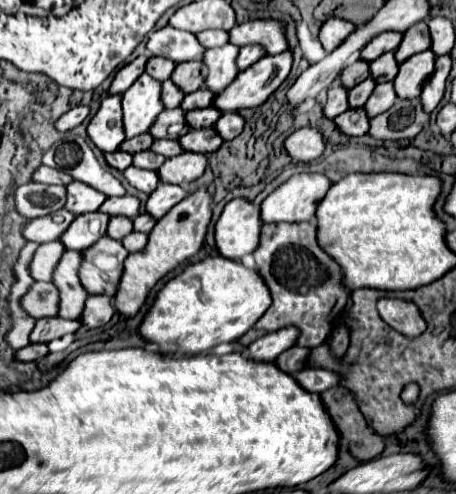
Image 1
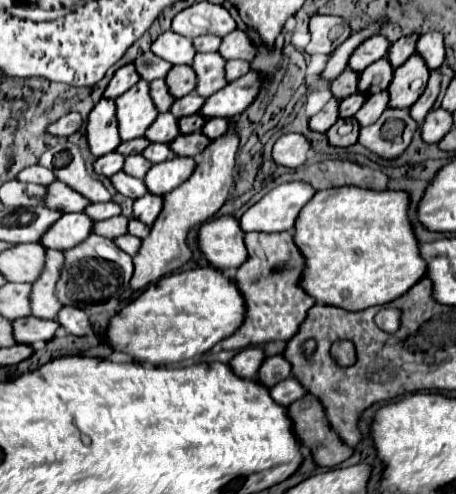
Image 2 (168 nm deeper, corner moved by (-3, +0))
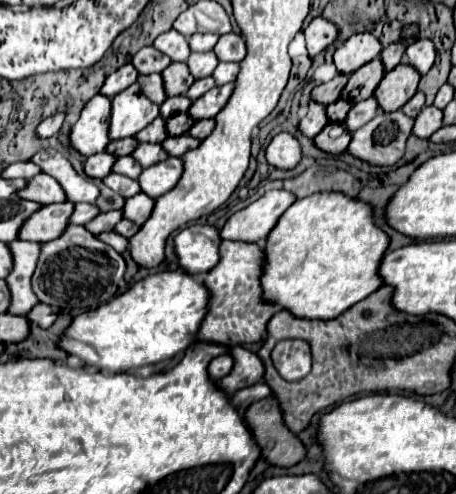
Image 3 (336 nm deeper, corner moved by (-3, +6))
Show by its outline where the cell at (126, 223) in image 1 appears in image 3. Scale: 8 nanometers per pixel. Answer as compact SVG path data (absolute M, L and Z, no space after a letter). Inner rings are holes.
M112 210L112 212L102 212L98 214L92 222L86 224L86 230L94 232L94 234L100 234L100 232L106 232L106 230L114 230L114 226L122 220L122 210Z

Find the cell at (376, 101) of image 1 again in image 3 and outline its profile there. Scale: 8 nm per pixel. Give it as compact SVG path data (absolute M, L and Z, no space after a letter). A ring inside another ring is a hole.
M370 96L368 100L362 100L358 104L352 104L352 108L350 108L350 112L348 112L346 120L344 120L346 128L350 132L358 130L358 126L370 122L376 116L376 112L378 112L378 102L374 100L374 96Z

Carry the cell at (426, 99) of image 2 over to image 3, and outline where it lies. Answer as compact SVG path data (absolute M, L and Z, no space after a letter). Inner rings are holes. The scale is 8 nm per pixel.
M416 92L404 106L402 106L402 112L410 118L418 116L418 112L424 108L424 94L422 92Z

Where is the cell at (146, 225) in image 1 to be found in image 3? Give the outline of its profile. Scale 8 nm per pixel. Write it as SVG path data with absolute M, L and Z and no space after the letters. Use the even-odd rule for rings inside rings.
M122 218L118 224L116 224L116 228L114 228L118 234L122 234L122 236L126 236L126 238L132 238L138 230L140 230L140 226L138 224L134 224L134 222L130 222L130 220L126 220L126 218Z

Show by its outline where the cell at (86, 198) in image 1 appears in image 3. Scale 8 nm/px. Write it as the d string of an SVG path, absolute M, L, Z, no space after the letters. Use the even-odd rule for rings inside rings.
M44 172L34 176L28 182L28 186L22 192L18 192L18 196L26 198L26 200L34 200L42 206L66 200L66 192L62 192L62 186L52 176L46 176Z

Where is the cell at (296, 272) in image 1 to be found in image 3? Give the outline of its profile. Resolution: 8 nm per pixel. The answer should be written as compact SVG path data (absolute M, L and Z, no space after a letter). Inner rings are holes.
M224 240L220 244L220 262L210 270L204 284L208 286L212 300L210 312L202 322L198 332L198 340L214 342L214 344L252 344L266 338L266 324L278 306L274 302L264 300L264 290L260 286L260 278L264 272L264 244L250 242L232 242Z

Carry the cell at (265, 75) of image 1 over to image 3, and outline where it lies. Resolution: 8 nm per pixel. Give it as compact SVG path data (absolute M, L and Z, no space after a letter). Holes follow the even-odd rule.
M234 82L222 84L222 86L214 86L214 88L208 90L204 96L200 96L198 100L192 102L188 114L190 114L194 120L214 118L214 116L226 106L226 100L230 100L230 92L234 92Z

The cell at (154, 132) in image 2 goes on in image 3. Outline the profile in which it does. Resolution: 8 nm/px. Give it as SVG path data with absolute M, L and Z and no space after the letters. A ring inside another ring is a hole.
M162 116L154 118L154 122L150 122L136 134L138 142L162 142L164 138L168 138L168 132L166 132L166 120Z

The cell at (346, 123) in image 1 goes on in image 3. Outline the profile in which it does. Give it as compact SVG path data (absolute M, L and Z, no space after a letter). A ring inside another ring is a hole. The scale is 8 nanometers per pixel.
M326 124L326 128L314 138L316 146L328 154L340 154L348 148L352 134L348 132L346 124Z

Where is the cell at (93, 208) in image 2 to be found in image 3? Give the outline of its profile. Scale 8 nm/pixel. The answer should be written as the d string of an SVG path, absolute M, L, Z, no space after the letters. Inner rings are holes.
M80 202L76 204L74 208L74 216L70 218L70 224L88 224L94 216L100 214L100 208L96 204L86 204L86 202Z

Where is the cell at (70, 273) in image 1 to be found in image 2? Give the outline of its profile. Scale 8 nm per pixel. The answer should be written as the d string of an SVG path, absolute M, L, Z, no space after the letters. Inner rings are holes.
M46 250L46 266L42 274L32 282L30 290L30 316L52 320L62 308L58 298L54 298L54 286L58 282L58 270L62 268L64 254L60 250Z

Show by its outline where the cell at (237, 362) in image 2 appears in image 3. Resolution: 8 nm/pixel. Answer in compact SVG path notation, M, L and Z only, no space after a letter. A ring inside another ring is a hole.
M224 354L224 356L218 356L210 362L208 366L208 374L212 380L220 380L222 376L228 376L230 374L230 368L234 366L234 360L230 354Z

